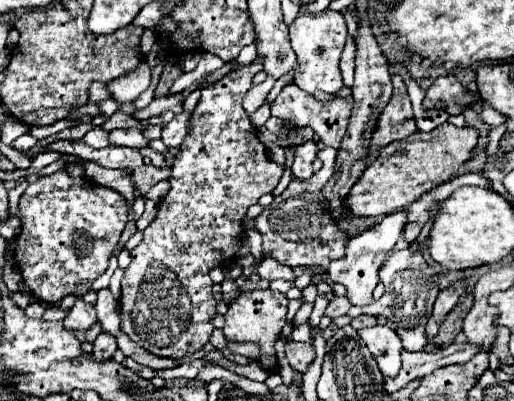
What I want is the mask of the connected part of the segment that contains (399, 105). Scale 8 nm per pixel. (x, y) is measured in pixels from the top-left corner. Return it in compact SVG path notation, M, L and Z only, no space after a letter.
M393 76L391 82L393 82L393 96L391 96L389 104L385 106L385 110L379 114L377 126L369 140L371 158L375 158L379 154L379 150L383 146L387 146L389 142L401 140L409 134L417 132L413 108L407 98L407 90L405 90L401 76Z

